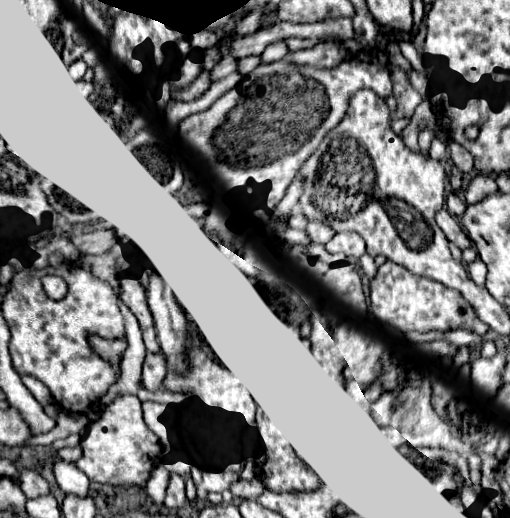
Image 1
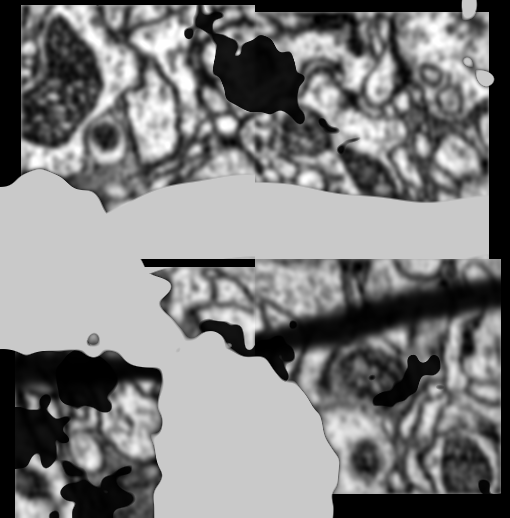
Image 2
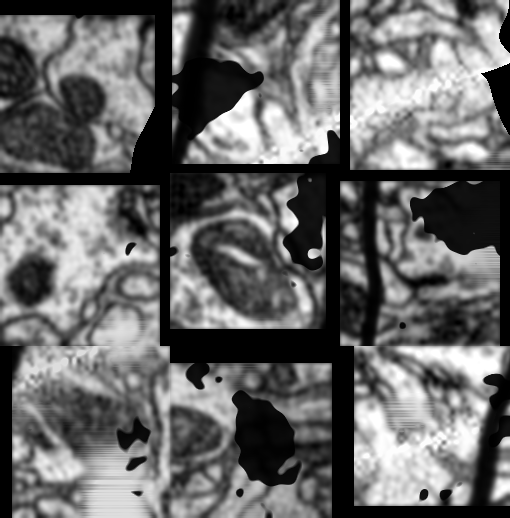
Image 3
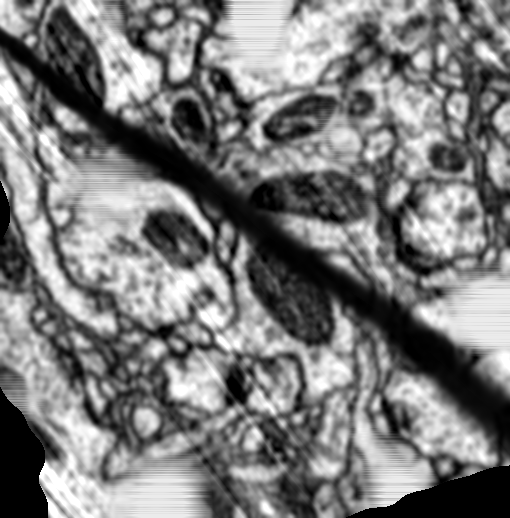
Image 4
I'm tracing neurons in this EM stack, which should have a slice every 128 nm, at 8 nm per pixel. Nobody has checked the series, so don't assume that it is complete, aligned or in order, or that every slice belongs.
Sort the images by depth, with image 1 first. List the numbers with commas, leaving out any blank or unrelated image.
1, 2, 4, 3

